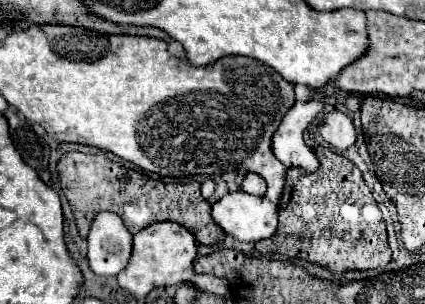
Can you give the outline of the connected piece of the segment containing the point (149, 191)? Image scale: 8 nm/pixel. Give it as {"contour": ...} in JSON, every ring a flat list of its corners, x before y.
{"contour":[[67,153,57,163,57,173,61,181,61,191,65,193,79,237,85,237,93,215,99,211,117,213,131,233,141,231,147,225,159,221,175,221,187,227,199,243,215,245,221,243,225,233,211,217,211,205,201,195,199,183,161,183,141,171,119,165,117,161,107,159,105,155,85,155,85,153]]}

